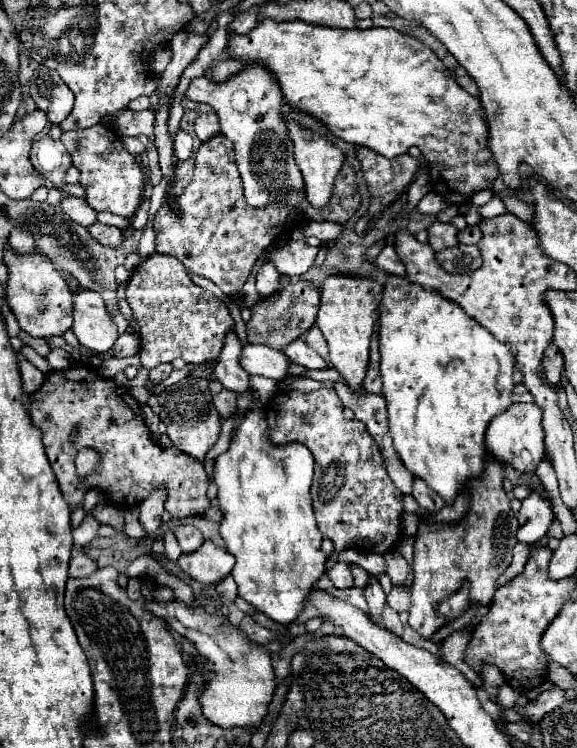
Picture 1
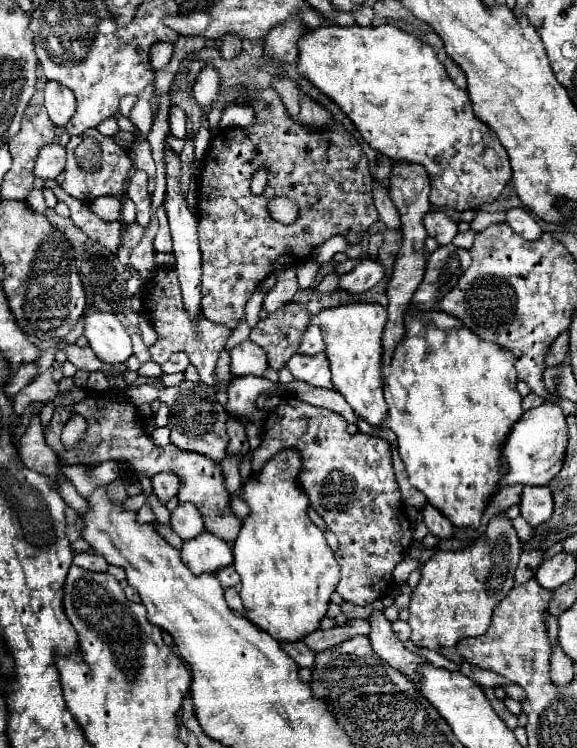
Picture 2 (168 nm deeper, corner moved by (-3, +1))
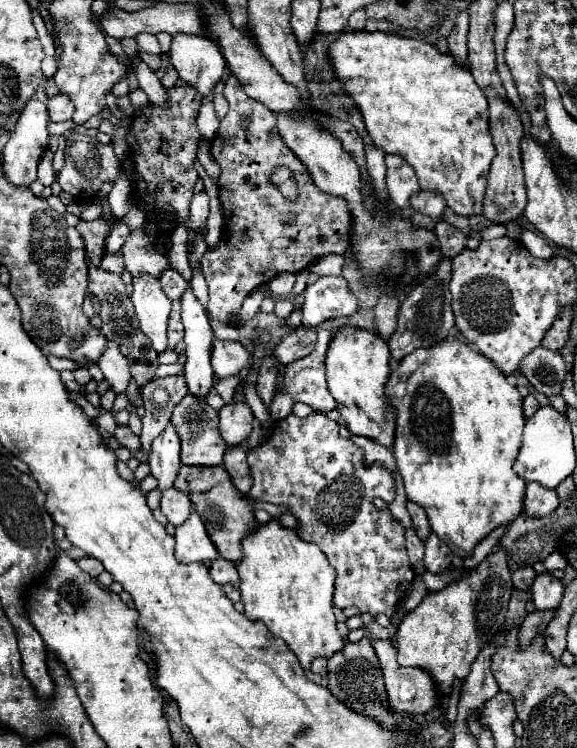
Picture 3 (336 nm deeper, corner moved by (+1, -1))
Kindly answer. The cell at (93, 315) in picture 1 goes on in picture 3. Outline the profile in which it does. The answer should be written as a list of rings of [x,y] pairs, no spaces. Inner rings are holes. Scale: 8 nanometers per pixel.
[[[107,340],[107,346],[105,346],[103,354],[99,356],[97,366],[101,368],[101,372],[105,374],[105,380],[111,384],[111,388],[117,394],[125,392],[125,388],[131,380],[131,372],[129,372],[129,362],[121,354],[117,340]]]

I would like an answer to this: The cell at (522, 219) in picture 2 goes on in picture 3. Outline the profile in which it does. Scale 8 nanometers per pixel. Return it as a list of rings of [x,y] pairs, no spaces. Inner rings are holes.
[[[523,228],[523,230],[519,232],[519,240],[521,240],[521,244],[523,244],[533,256],[537,256],[537,258],[549,258],[549,256],[553,254],[553,248],[547,244],[547,240],[545,240],[541,234],[533,232],[533,230]]]

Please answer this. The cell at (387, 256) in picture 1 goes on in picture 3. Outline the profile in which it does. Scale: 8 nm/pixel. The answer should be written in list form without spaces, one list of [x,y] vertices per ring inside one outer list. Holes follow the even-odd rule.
[[[321,276],[315,284],[307,286],[307,290],[305,290],[305,298],[303,298],[303,324],[305,326],[315,326],[329,318],[349,316],[355,310],[357,310],[357,298],[351,292],[351,288],[343,276]]]

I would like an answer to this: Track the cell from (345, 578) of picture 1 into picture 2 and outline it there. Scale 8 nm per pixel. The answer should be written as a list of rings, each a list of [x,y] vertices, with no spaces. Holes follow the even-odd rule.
[[[293,396],[281,398],[281,404],[265,416],[263,428],[263,442],[251,456],[253,474],[281,450],[299,450],[301,472],[297,482],[309,496],[309,506],[339,540],[335,558],[341,566],[341,582],[337,592],[345,602],[357,606],[383,598],[393,586],[395,566],[413,542],[413,528],[405,518],[405,506],[391,466],[389,442],[361,432],[349,434],[347,422],[339,414],[315,408]]]

